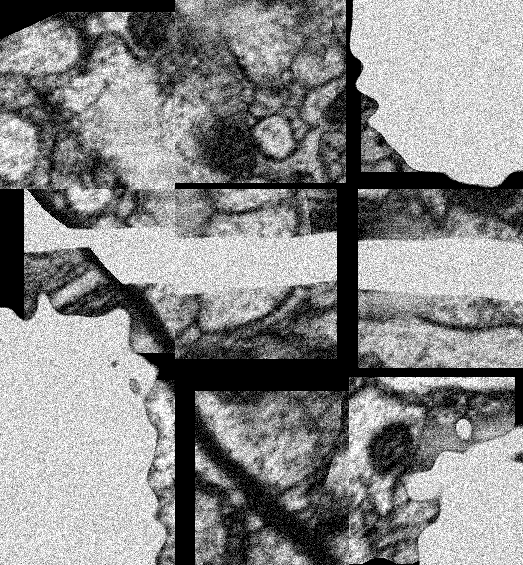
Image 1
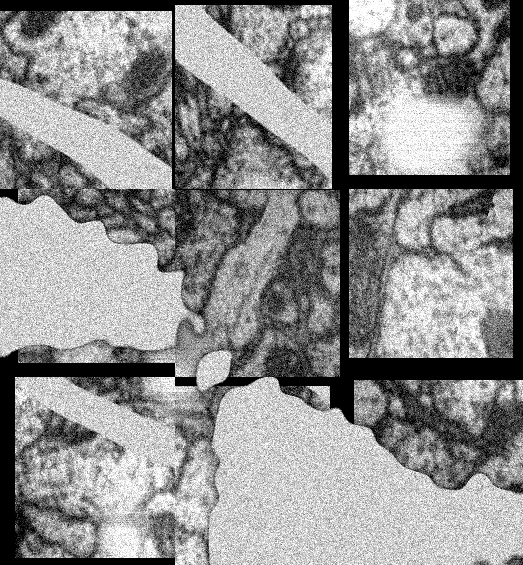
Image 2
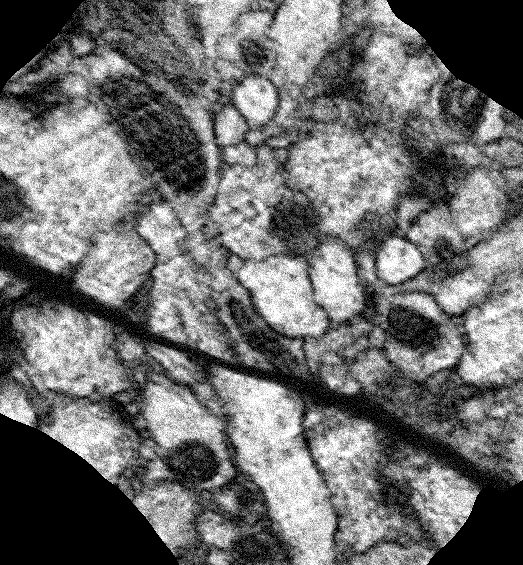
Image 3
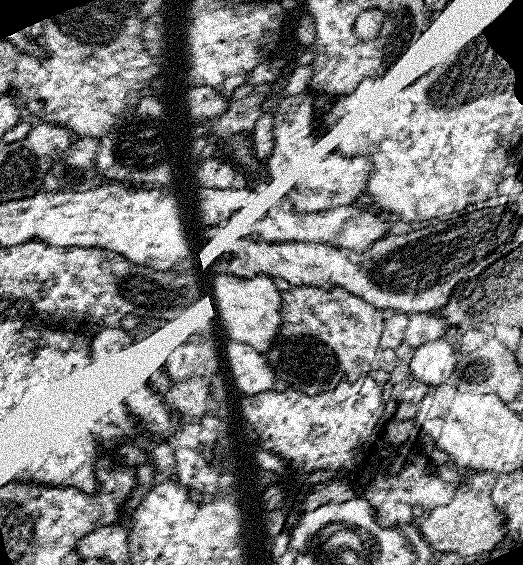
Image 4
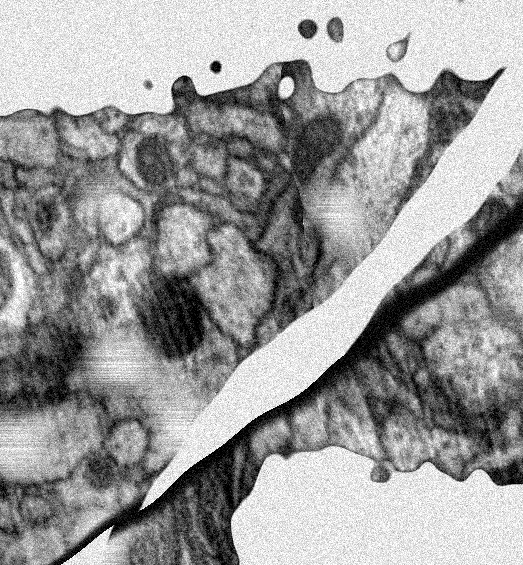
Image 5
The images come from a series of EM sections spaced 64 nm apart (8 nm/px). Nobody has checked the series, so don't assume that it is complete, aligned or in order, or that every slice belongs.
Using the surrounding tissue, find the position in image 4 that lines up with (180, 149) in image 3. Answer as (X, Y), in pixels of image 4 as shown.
(417, 272)

